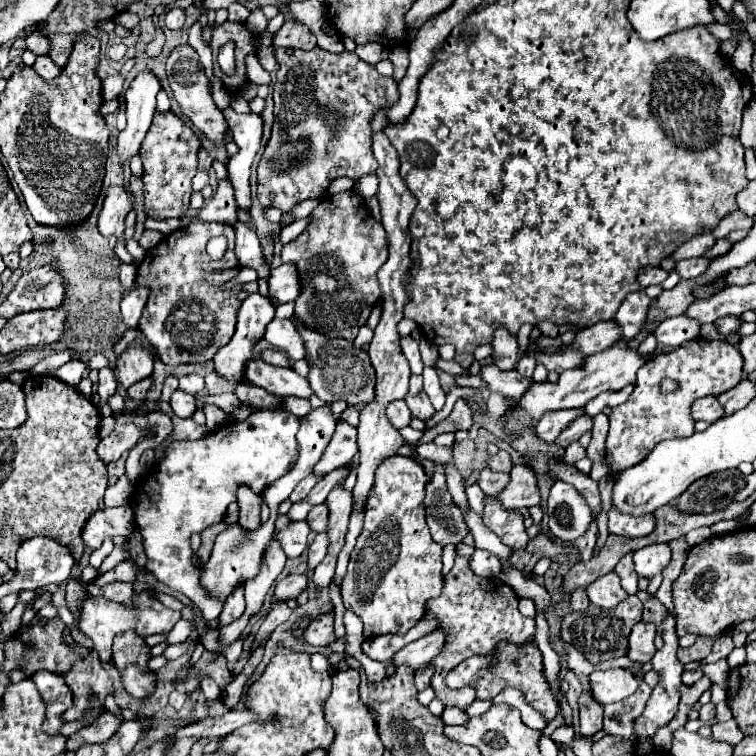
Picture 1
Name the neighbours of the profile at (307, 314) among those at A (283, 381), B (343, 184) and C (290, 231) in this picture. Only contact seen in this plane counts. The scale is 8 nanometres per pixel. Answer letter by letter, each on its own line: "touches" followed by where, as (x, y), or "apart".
A: apart
B: touches (339, 192)
C: touches (301, 232)

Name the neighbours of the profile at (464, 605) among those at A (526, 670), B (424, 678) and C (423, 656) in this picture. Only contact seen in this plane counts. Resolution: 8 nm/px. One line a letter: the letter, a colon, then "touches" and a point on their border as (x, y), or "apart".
A: touches (464, 685)
B: touches (433, 672)
C: touches (444, 643)

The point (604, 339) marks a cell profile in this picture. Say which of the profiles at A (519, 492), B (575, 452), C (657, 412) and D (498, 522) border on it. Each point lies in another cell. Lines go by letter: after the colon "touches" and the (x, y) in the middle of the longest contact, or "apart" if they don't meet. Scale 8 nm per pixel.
A: apart
B: apart
C: apart
D: apart

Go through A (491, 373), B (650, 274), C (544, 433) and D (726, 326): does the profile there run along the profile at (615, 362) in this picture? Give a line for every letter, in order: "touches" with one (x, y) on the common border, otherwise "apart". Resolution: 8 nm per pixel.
A: touches (526, 391)
B: apart
C: touches (556, 409)
D: apart

